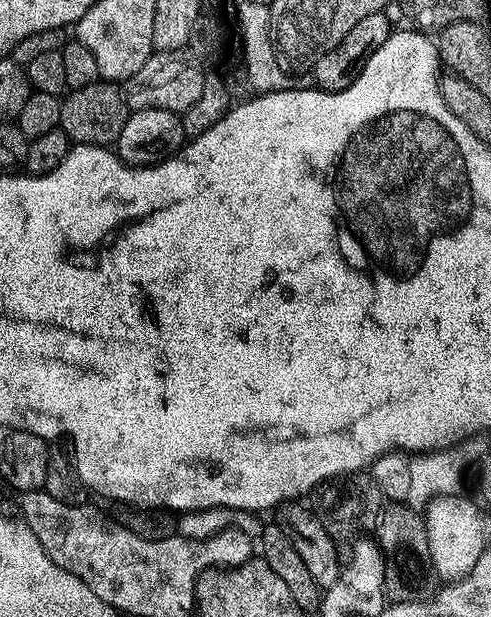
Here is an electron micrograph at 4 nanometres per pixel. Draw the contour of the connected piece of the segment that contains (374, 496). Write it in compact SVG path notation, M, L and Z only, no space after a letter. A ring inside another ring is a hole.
M345 477L330 482L320 495L321 500L315 503L315 510L323 521L323 529L327 529L327 533L331 533L331 537L336 540L342 538L341 531L353 531L356 527L373 531L373 539L385 559L386 600L404 601L410 598L412 591L409 590L417 575L423 574L425 570L428 572L433 565L426 520L408 505L393 503L383 497L369 477Z

